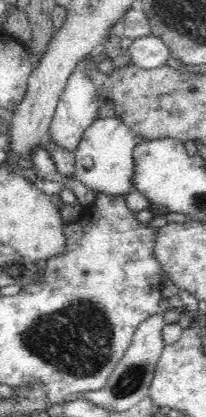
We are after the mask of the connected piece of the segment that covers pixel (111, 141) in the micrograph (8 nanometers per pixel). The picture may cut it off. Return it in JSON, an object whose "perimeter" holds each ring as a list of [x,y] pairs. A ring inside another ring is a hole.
{"perimeter":[[[97,116],[85,130],[77,149],[74,151],[76,168],[74,177],[87,188],[101,194],[126,196],[133,191],[133,152],[137,143],[131,128],[119,118]]]}

